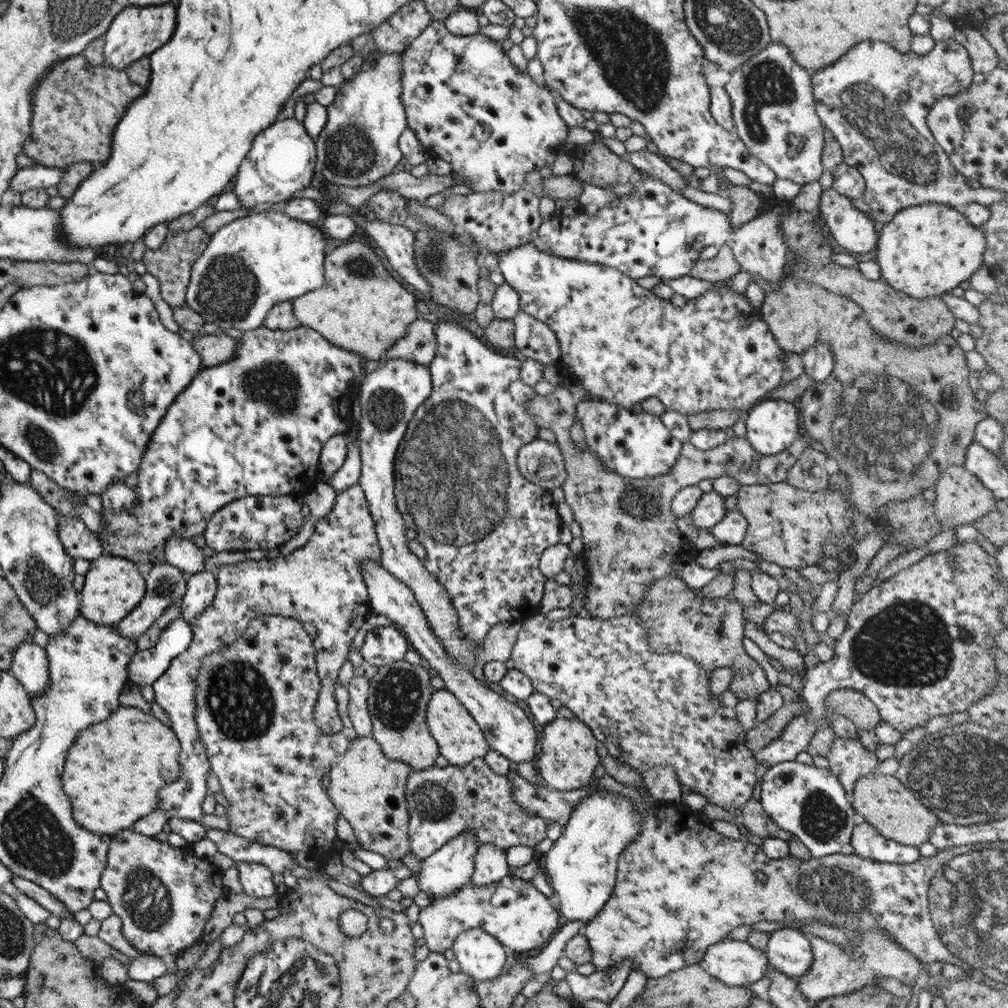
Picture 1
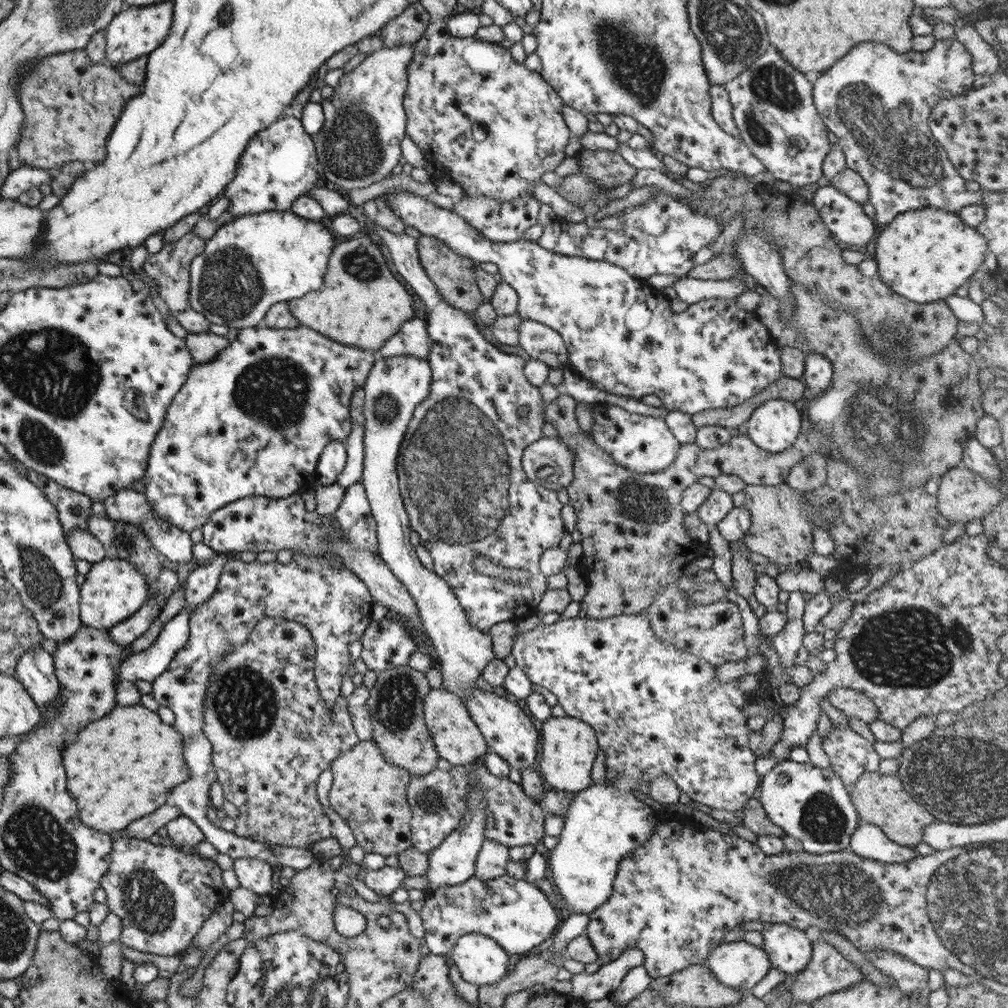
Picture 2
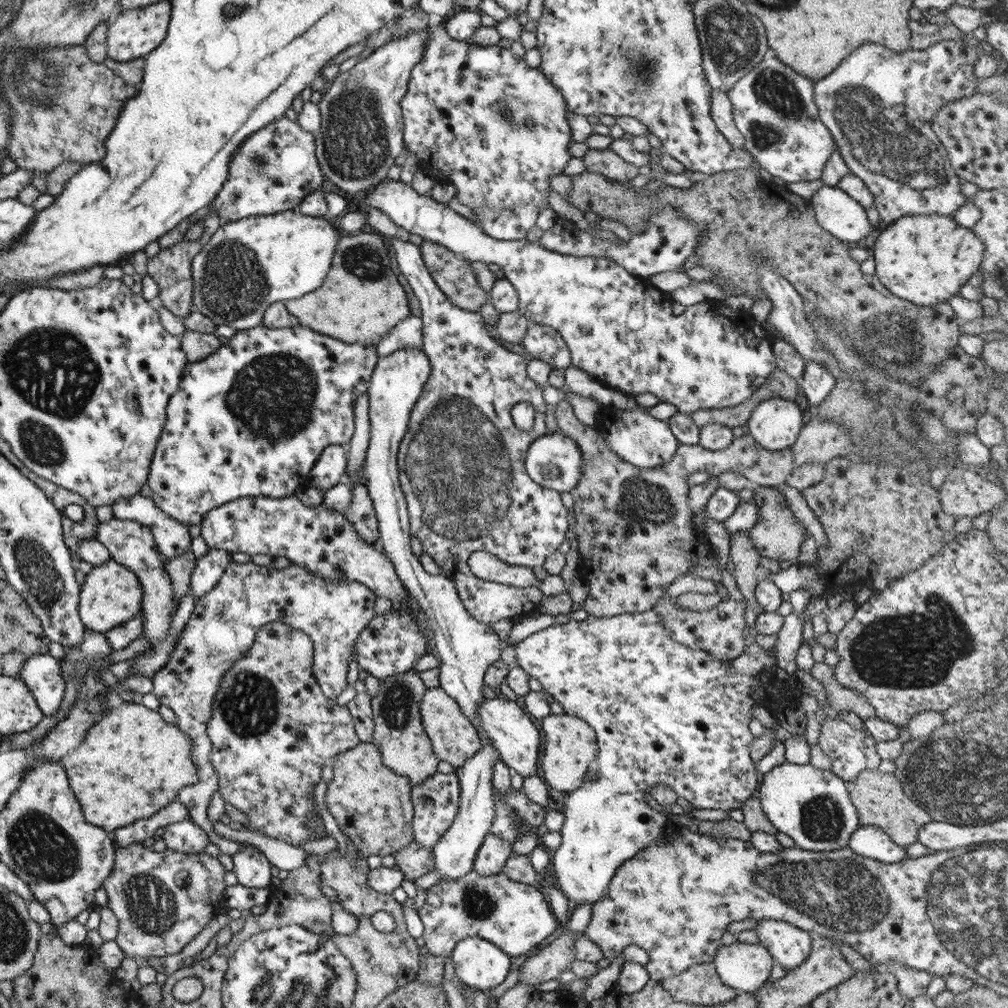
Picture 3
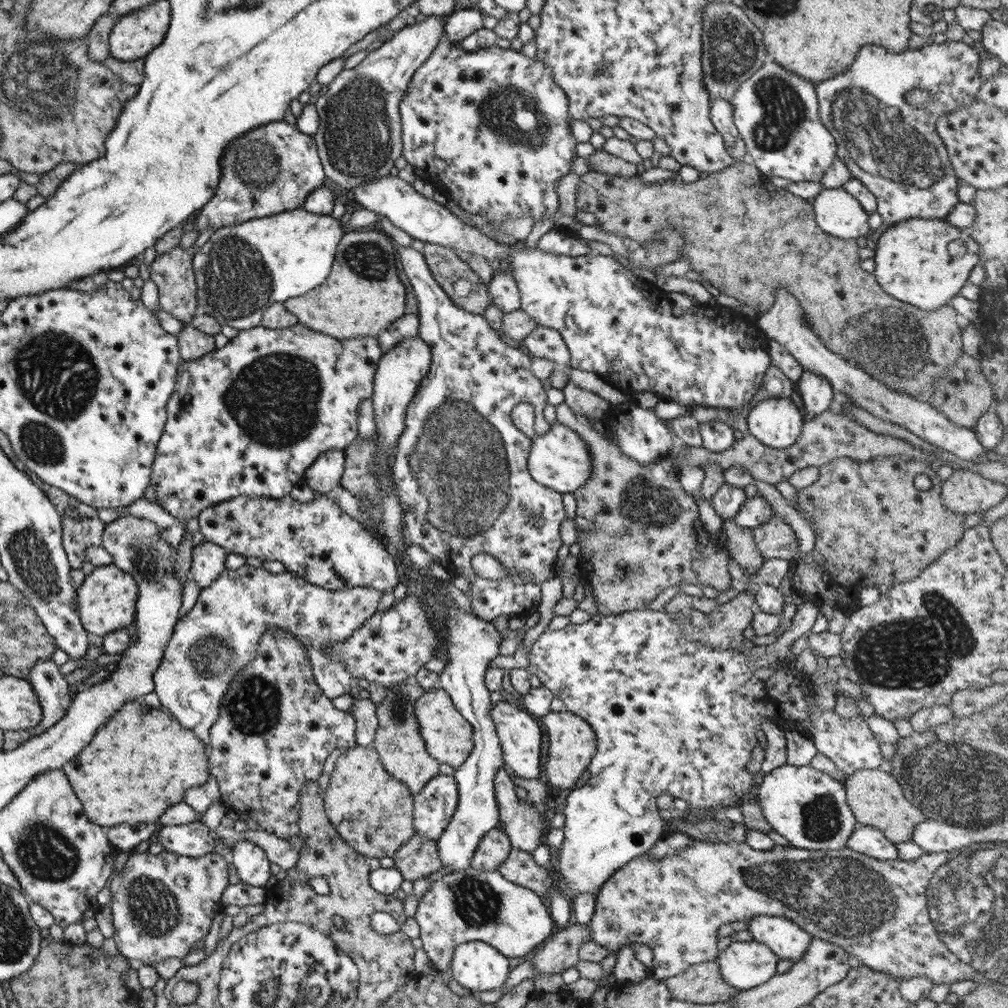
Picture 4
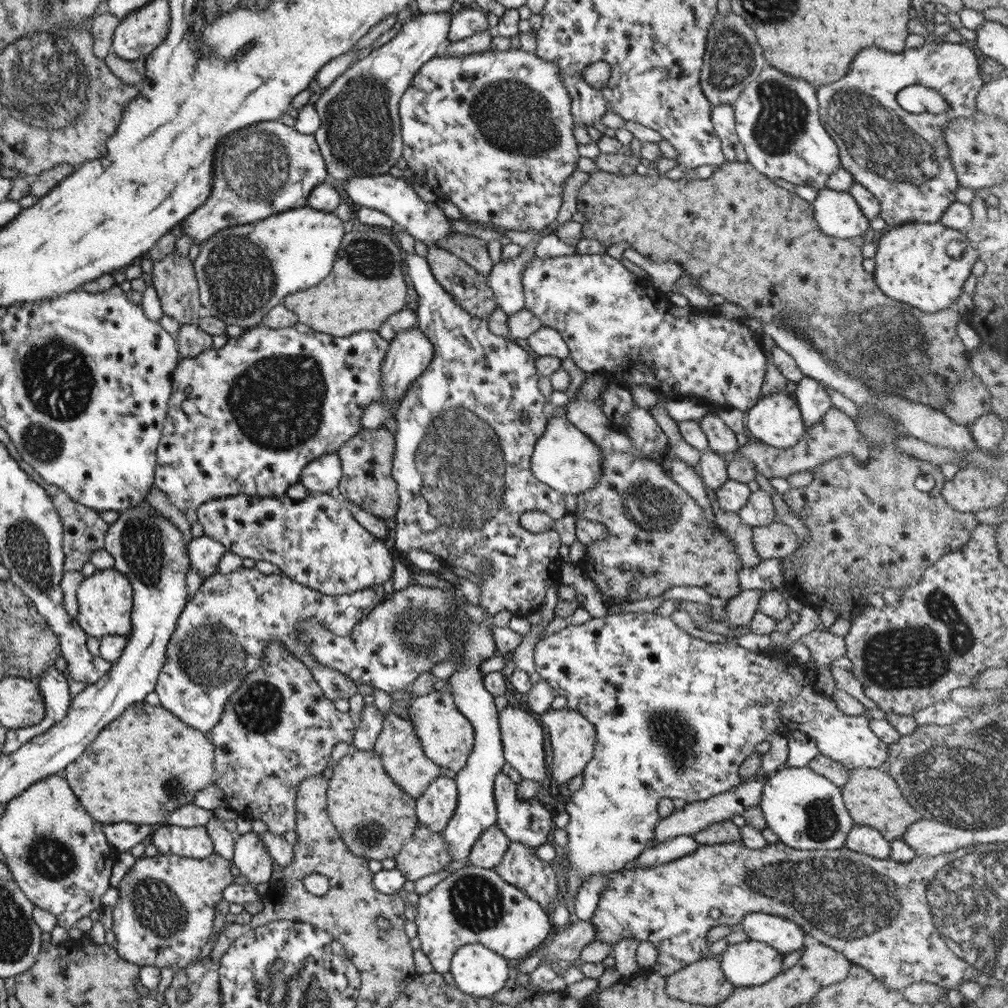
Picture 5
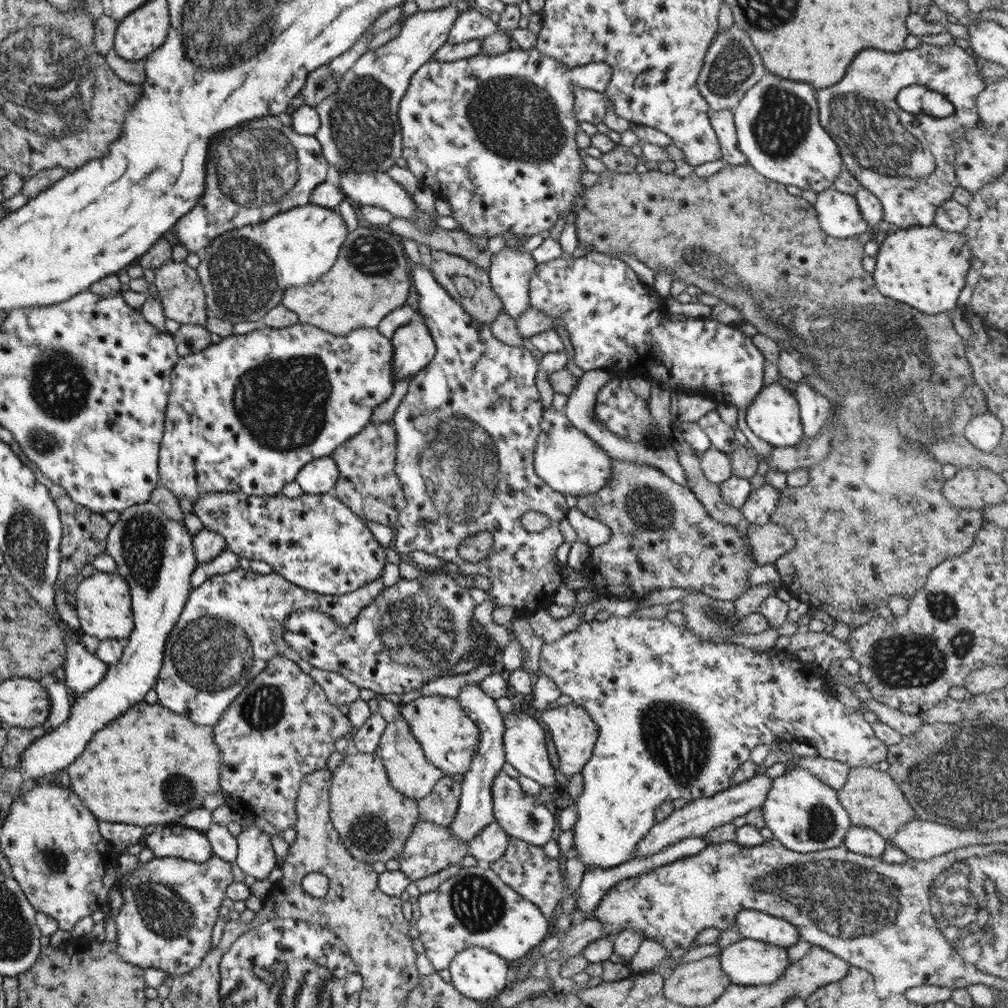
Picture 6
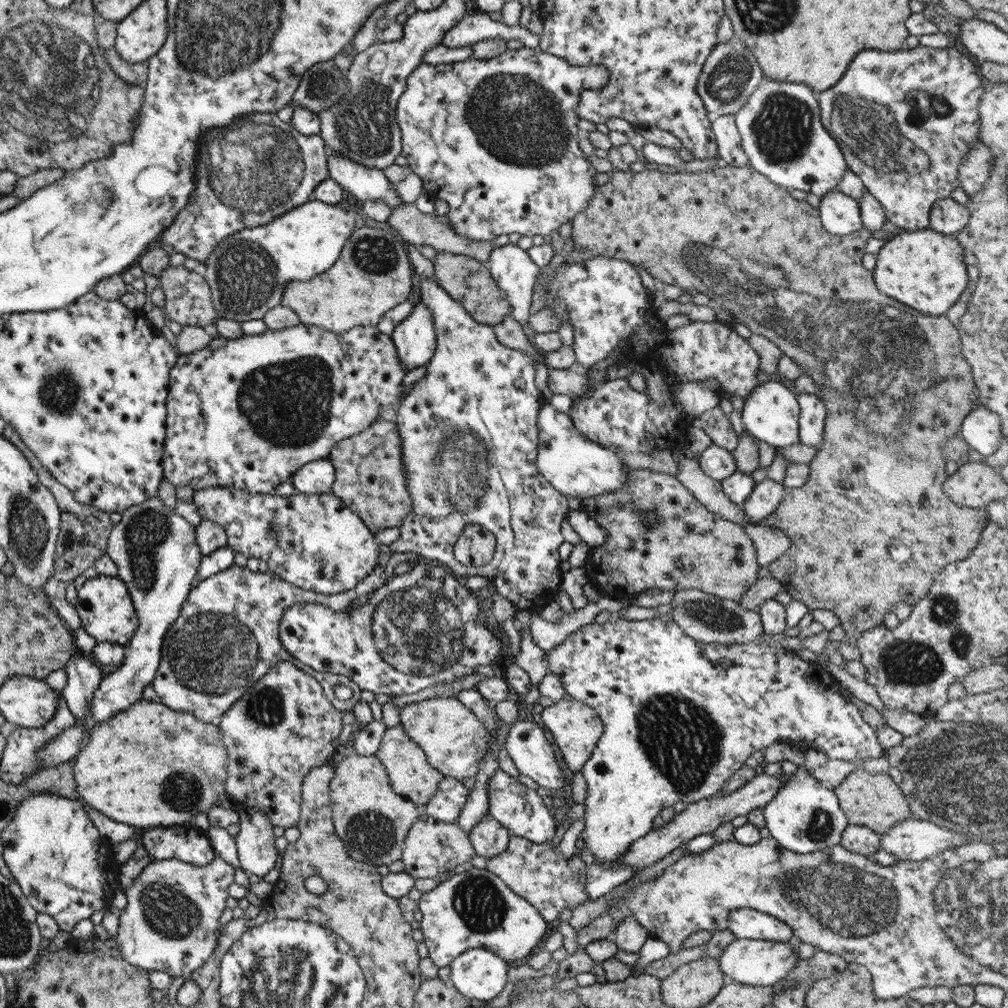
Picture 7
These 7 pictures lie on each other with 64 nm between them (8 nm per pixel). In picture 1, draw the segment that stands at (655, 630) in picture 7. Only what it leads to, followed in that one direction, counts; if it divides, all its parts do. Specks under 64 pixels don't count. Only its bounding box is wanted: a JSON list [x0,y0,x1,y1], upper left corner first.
[510,613,878,924]

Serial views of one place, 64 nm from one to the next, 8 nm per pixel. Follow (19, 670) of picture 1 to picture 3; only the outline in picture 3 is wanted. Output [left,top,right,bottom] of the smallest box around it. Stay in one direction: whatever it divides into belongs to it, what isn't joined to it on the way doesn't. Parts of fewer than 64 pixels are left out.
[16,654,66,716]

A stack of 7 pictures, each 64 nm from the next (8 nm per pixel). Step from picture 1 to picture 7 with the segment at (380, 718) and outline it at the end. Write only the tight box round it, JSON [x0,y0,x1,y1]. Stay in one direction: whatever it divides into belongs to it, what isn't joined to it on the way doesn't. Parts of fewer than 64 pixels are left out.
[374,723,444,806]

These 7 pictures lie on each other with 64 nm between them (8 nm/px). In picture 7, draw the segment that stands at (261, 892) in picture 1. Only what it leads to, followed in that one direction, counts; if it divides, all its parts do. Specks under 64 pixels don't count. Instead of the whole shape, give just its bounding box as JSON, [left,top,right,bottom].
[234,809,279,878]

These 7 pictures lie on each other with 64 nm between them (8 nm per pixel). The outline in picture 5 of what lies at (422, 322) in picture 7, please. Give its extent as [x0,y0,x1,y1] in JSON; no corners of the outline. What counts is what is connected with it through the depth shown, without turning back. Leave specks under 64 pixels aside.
[377,322,433,436]

